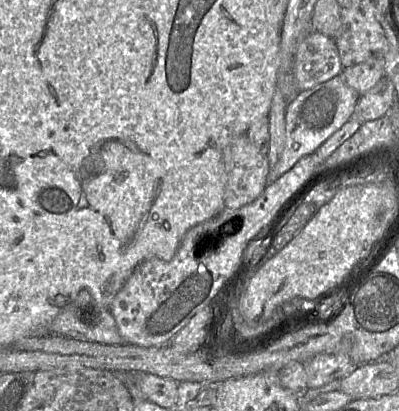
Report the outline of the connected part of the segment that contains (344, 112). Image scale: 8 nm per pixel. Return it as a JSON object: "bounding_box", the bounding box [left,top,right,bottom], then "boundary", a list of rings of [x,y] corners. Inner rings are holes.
{"bounding_box":[266,73,359,184],"boundary":[[[342,73],[311,89],[300,91],[287,105],[284,148],[275,166],[270,168],[266,184],[276,181],[302,157],[314,153],[333,133],[350,120],[359,96],[346,83]]]}

